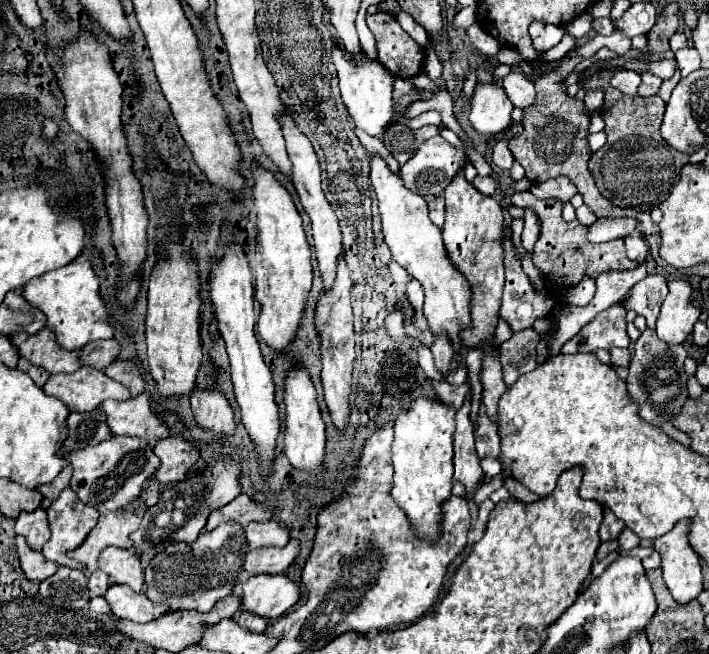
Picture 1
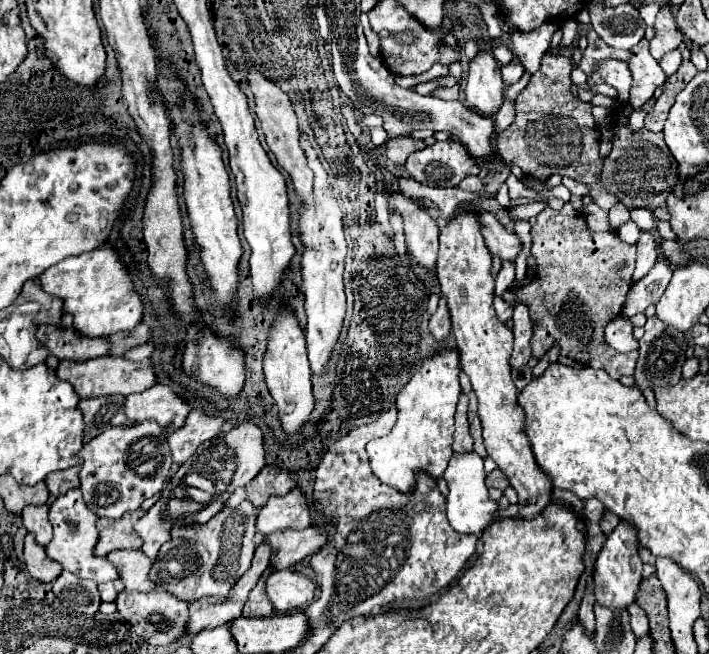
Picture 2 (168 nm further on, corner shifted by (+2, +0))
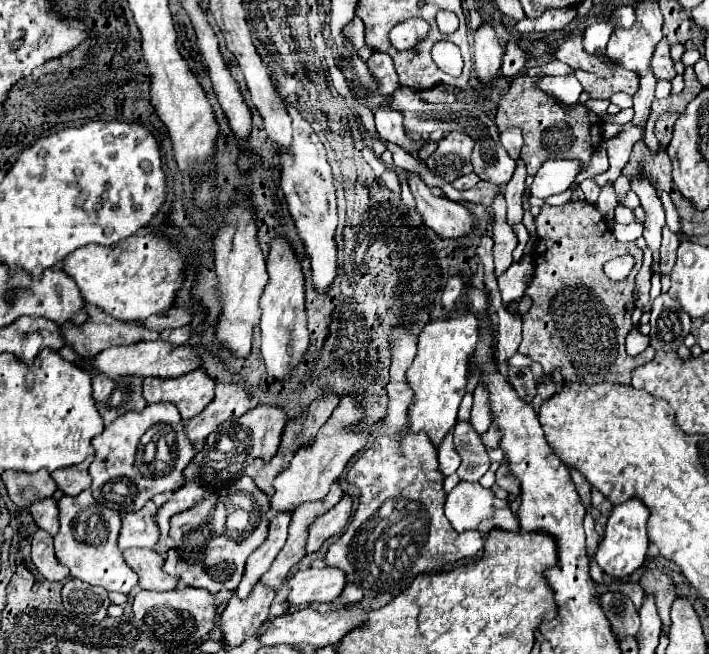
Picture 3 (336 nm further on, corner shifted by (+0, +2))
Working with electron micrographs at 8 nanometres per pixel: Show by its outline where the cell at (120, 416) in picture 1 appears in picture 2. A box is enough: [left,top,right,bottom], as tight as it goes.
[124,385,190,435]

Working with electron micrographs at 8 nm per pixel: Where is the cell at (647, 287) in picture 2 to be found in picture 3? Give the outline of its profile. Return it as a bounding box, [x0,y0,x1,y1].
[660,227,678,275]

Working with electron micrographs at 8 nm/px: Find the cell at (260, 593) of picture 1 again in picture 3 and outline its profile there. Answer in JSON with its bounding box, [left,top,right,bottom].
[286,567,346,607]

